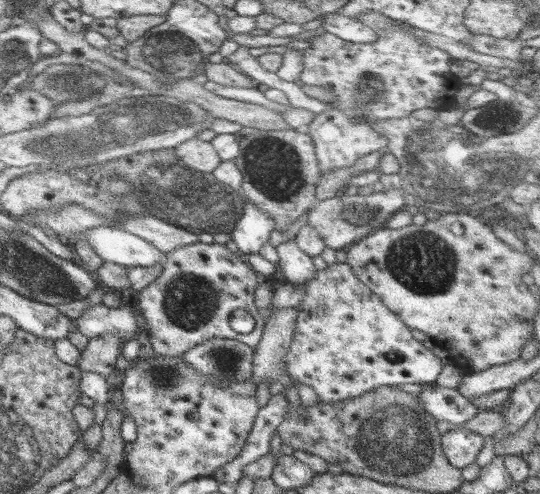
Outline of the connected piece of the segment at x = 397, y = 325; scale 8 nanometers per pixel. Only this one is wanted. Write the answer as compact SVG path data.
M334 262L327 266L327 268L320 267L317 269L314 278L308 280L304 284L302 289L302 299L298 301L296 307L296 315L294 315L294 335L292 335L292 341L290 347L287 349L285 358L285 373L291 380L292 384L308 386L312 388L312 391L317 396L317 400L320 402L331 403L341 400L346 400L354 397L361 397L364 393L369 390L374 390L378 387L385 386L397 386L400 384L434 384L437 376L441 372L441 365L438 358L432 354L431 350L424 348L420 342L415 338L412 338L410 334L410 328L406 328L405 325L398 319L397 315L394 315L386 305L378 299L377 295L374 295L365 285L362 285L358 278L354 277L354 273L350 269L350 265L346 263Z

